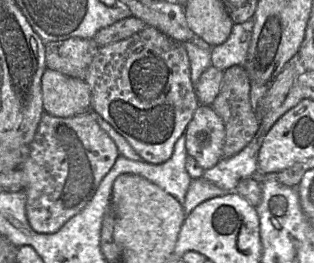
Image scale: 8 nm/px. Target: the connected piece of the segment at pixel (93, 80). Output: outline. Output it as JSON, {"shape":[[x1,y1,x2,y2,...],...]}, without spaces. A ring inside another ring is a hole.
{"shape":[[147,25,140,32,99,47,84,79,90,88,91,109,118,132,151,164,167,161,174,145,200,103,190,80,190,64,184,46]]}

